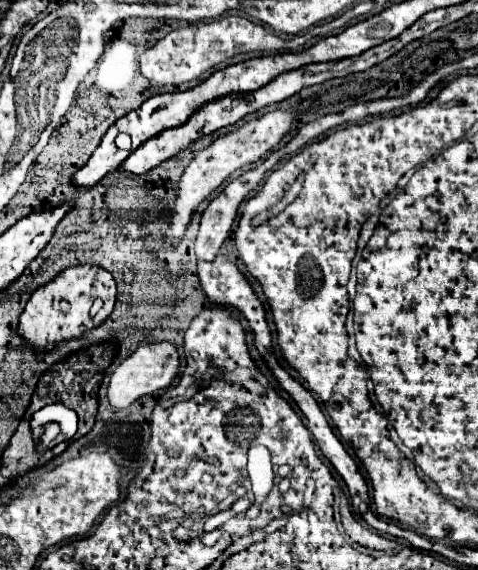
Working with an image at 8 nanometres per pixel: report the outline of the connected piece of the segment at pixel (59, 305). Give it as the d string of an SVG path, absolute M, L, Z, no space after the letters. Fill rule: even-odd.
M92 265L70 267L32 295L24 313L20 315L18 335L36 353L54 351L58 343L70 339L82 339L86 331L102 325L112 313L114 301L116 301L116 283L106 269ZM94 303L96 303L96 315L90 313Z

